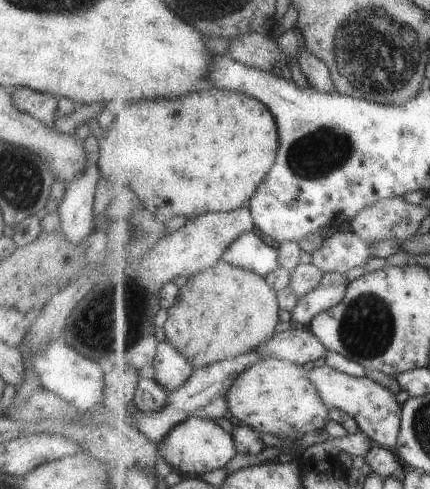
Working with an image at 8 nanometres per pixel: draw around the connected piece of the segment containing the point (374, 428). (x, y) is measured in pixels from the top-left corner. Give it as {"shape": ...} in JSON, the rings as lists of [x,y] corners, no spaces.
{"shape":[[[328,365],[312,366],[311,379],[319,388],[320,395],[330,408],[342,410],[356,421],[360,428],[373,440],[375,445],[396,450],[399,446],[399,436],[403,427],[403,412],[405,405],[400,403],[398,394],[384,387],[372,376],[364,378],[352,377],[348,373],[342,373],[338,369],[332,369]]]}

